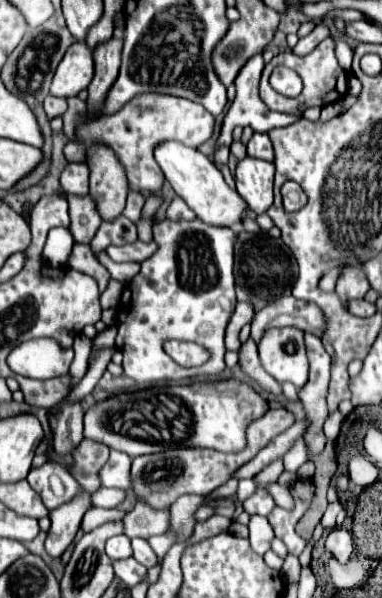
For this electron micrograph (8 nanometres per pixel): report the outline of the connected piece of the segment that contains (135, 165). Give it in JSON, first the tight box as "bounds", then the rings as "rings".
{"bounds":[65,93,213,191],"rings":[[[145,93],[129,101],[121,111],[115,115],[103,115],[99,119],[91,119],[77,129],[79,141],[65,145],[65,157],[69,161],[85,161],[85,151],[91,143],[107,143],[123,163],[129,179],[129,189],[133,191],[159,191],[163,185],[163,171],[155,165],[153,147],[167,139],[177,139],[187,143],[189,147],[203,145],[213,133],[213,117],[207,109],[199,103],[173,97],[173,95],[153,95]]]}

